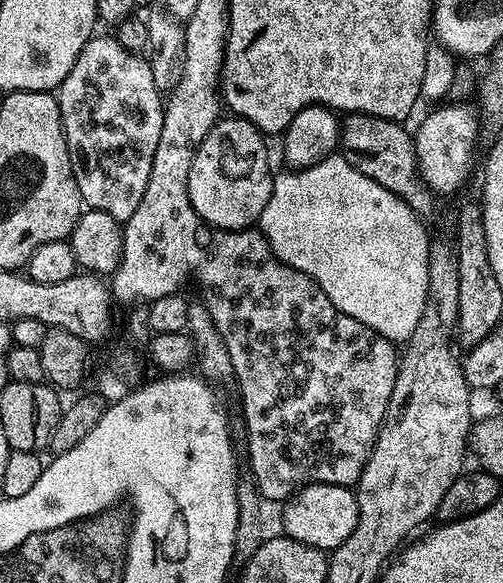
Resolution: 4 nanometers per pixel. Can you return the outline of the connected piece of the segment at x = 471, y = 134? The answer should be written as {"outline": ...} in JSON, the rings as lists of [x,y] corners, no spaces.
{"outline":[[[461,103],[441,106],[445,105],[434,106],[437,108],[415,130],[417,163],[421,175],[438,196],[449,195],[468,181],[473,171],[473,158],[477,155],[477,119],[479,123],[478,112]]]}

